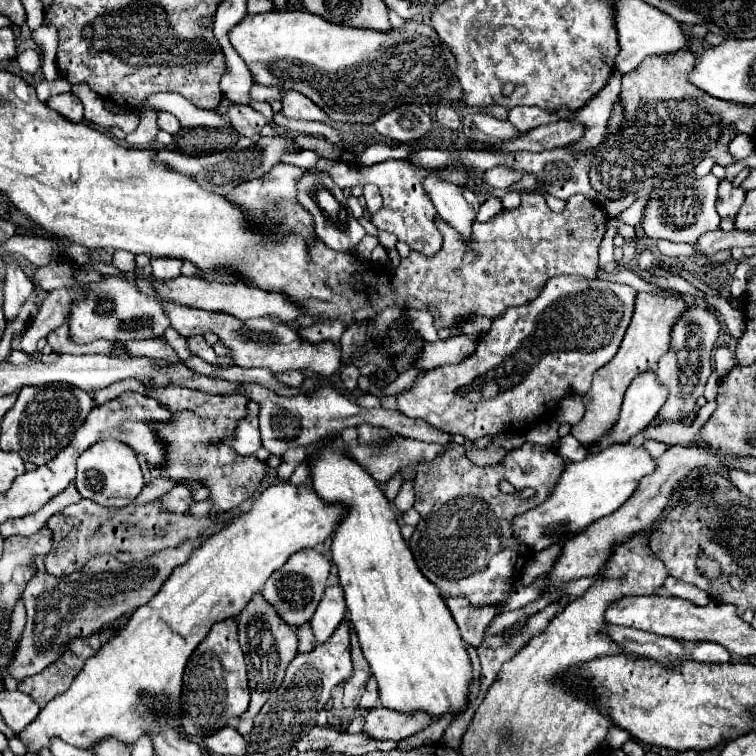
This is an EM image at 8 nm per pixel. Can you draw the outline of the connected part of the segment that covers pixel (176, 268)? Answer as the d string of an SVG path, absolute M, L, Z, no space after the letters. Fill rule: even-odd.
M152 259L152 279L176 279L180 277L182 263L178 259Z

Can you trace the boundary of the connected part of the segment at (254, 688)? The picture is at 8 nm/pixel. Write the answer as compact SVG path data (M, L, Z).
M258 593L250 599L246 609L240 613L240 623L238 623L238 633L240 633L240 647L246 657L248 665L248 683L250 683L250 707L244 713L244 717L256 717L266 699L280 687L288 663L294 659L298 653L298 637L292 627L288 627L274 611L270 603L264 601L264 597Z

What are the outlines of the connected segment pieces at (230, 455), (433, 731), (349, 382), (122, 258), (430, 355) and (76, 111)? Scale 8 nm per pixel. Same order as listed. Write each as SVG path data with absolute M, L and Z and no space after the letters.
M164 387L164 389L148 389L148 395L164 403L174 411L172 425L158 425L158 437L168 445L168 461L160 471L162 477L170 479L202 479L210 489L210 499L214 501L214 513L228 511L244 503L258 487L262 477L266 475L264 461L252 457L242 457L230 447L208 447L222 439L224 435L232 435L236 427L236 419L246 415L248 397L242 391L234 395L206 395L202 391L192 391L184 387Z
M444 715L434 719L426 729L422 729L420 733L404 739L398 747L400 749L412 749L412 747L422 747L422 745L430 745L430 743L438 743L446 731L446 727L454 721L454 715Z
M348 363L346 369L342 369L340 379L346 385L348 391L356 391L358 389L358 377L360 377L360 369L354 363Z
M114 251L114 267L120 271L128 271L128 269L136 269L136 261L134 255L128 251Z
M472 335L448 337L446 341L438 339L434 343L424 341L424 349L420 353L416 367L428 371L428 369L436 369L446 363L450 363L450 365L460 363L462 359L472 355L472 351L476 351L476 341L478 341L478 337L472 337Z
M62 93L62 95L54 95L46 101L48 107L52 107L54 111L58 111L60 115L64 115L66 119L80 123L84 121L84 105L80 103L80 99L72 93Z

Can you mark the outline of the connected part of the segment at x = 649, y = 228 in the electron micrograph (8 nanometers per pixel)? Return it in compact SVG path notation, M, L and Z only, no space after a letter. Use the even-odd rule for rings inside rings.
M688 175L674 177L672 181L664 181L650 197L646 205L642 227L644 233L652 239L668 239L674 243L696 243L700 235L708 231L720 229L720 215L714 209L716 189L720 179L714 175L706 175L702 179L692 179Z

